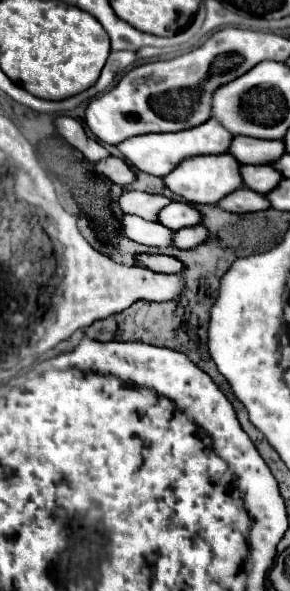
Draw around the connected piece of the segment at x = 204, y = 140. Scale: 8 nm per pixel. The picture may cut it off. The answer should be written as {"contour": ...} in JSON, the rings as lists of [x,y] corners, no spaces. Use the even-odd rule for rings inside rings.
{"contour":[[[209,119],[207,123],[201,123],[197,127],[179,131],[179,133],[151,133],[151,135],[139,135],[139,137],[131,137],[123,143],[117,145],[117,149],[121,151],[121,155],[125,157],[125,161],[143,173],[149,175],[157,175],[163,177],[167,175],[183,157],[191,157],[191,155],[215,155],[215,153],[225,153],[227,145],[231,141],[231,133],[225,131],[215,119]]]}

